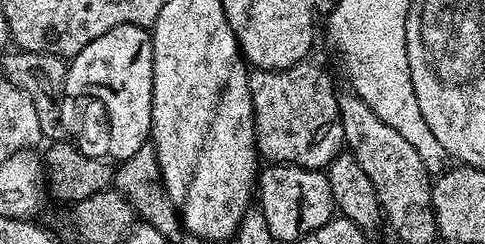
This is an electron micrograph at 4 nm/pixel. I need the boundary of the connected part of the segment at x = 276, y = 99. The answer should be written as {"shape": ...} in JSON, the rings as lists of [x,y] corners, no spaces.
{"shape":[[[305,60],[285,70],[253,69],[248,75],[248,83],[256,121],[256,148],[265,163],[324,170],[345,149],[342,120],[338,112],[338,89],[327,72],[315,66],[312,60]]]}

